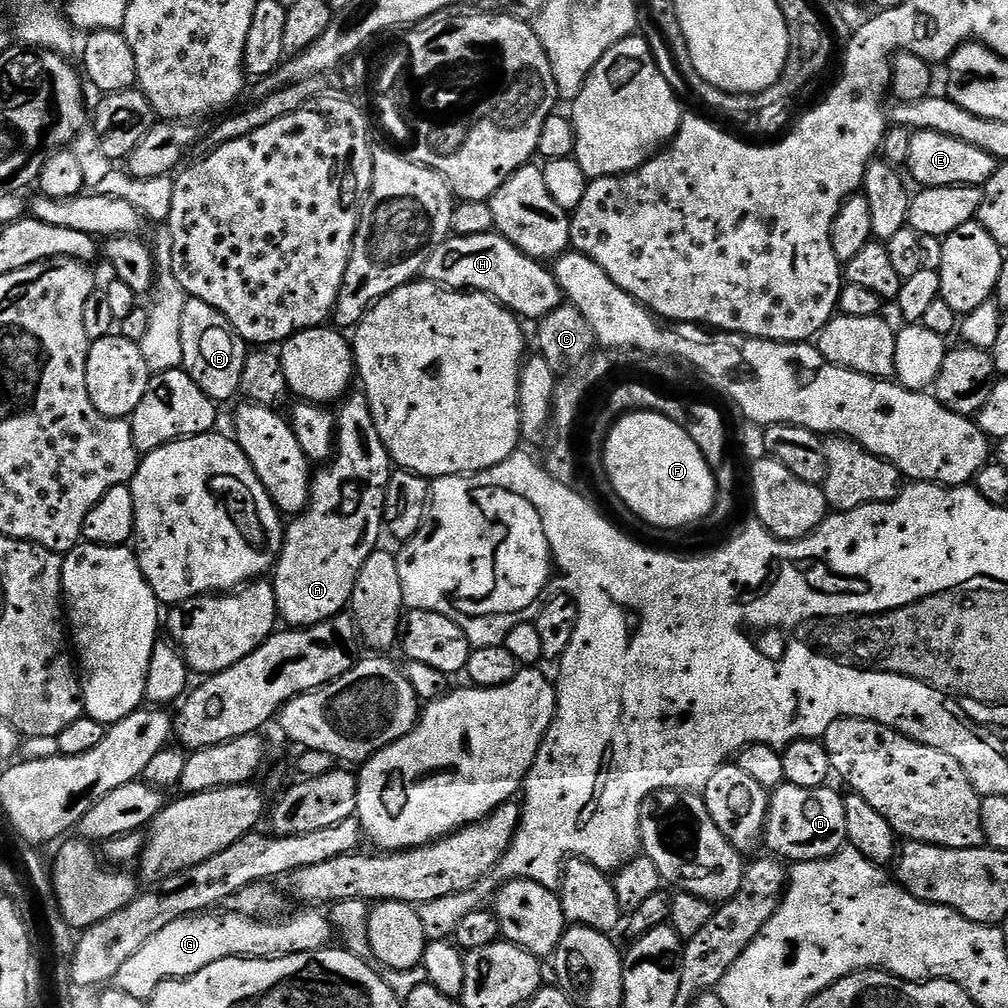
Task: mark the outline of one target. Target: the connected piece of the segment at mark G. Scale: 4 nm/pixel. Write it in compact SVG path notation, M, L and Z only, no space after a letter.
M312 906L300 911L304 912L283 918L243 916L235 910L224 912L221 916L197 914L178 918L178 922L170 922L170 926L158 930L158 934L154 934L154 938L150 938L150 942L146 942L142 950L134 954L134 958L122 965L114 981L115 987L147 1002L162 982L184 980L187 976L198 974L198 970L206 970L210 962L222 962L222 958L242 956L246 960L272 960L276 956L329 947L333 943L334 933L327 915Z

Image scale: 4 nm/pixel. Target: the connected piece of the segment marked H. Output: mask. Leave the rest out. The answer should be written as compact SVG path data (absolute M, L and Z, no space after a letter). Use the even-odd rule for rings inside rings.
M495 230L473 236L449 235L442 246L430 254L422 276L441 288L483 292L525 321L540 321L562 302L553 269L520 252L518 246Z

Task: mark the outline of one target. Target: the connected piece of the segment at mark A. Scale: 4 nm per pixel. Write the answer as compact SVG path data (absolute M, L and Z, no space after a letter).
M353 391L340 406L340 412L335 413L334 455L313 475L312 496L308 499L308 507L287 521L284 545L280 557L276 559L274 575L270 580L276 595L279 619L283 623L285 620L285 625L293 628L309 628L318 622L326 622L326 618L341 615L351 605L354 582L362 570L362 562L366 562L366 558L377 551L379 544L376 543L382 537L386 486L394 471L392 458L378 434L378 426L374 426L368 397L363 391Z

